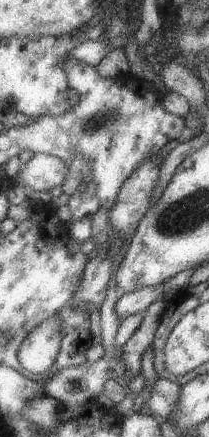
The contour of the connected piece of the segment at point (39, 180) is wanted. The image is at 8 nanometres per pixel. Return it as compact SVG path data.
M33 153L26 162L19 163L17 182L33 191L49 191L61 186L66 171L67 164L58 157Z

